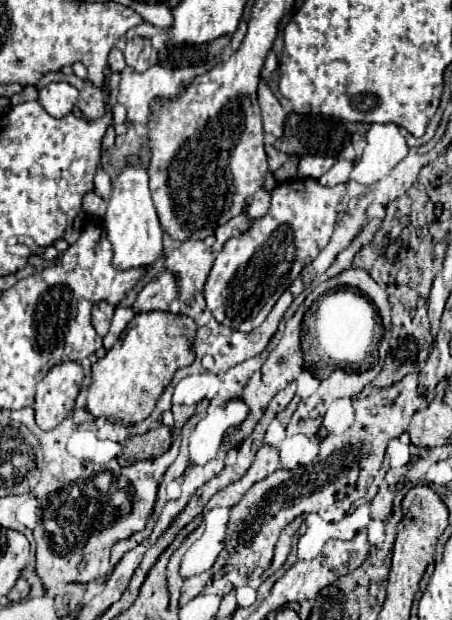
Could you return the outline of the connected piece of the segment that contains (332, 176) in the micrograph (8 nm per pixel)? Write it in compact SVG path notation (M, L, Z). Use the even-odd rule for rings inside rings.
M338 159L336 165L334 165L328 173L324 173L324 175L320 177L320 183L322 183L322 185L328 185L328 187L334 187L334 185L338 185L338 183L348 183L350 171L352 171L352 161Z

